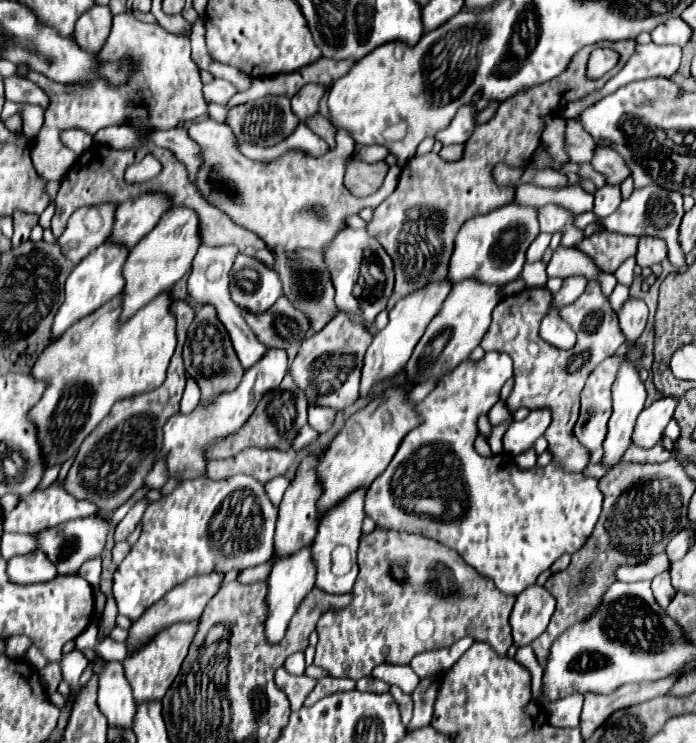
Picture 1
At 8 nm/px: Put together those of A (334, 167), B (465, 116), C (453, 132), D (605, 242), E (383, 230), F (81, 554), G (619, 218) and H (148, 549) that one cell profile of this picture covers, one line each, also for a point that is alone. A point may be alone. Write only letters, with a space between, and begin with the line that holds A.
A
B C
D
E
F
G
H

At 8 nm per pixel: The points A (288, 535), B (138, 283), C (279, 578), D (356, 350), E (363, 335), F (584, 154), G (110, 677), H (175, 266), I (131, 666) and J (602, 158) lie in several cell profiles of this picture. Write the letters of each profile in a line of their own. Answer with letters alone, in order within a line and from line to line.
A
B H
C
D E
F
G
I
J

